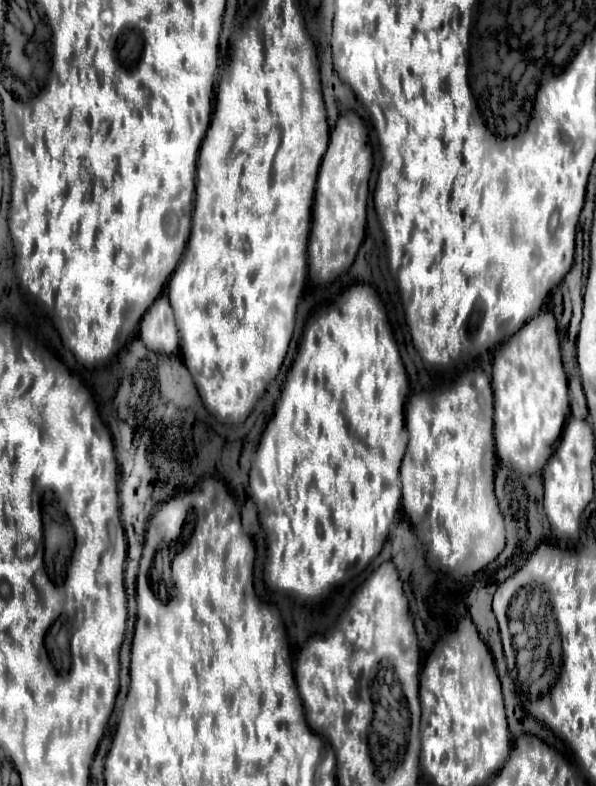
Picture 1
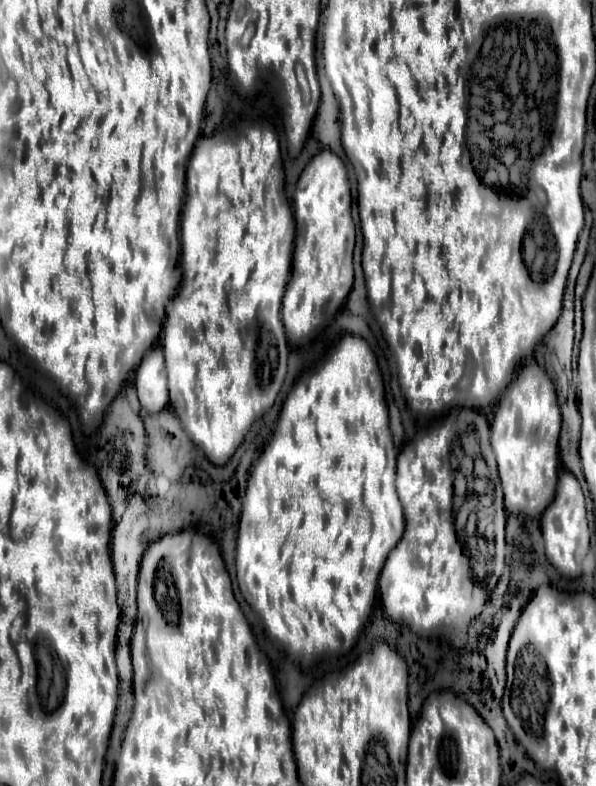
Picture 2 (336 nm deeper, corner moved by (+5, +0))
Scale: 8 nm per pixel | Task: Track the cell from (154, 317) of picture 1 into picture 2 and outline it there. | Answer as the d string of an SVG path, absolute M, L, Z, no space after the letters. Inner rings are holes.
M159 347L151 349L151 353L147 353L145 359L141 361L135 375L135 389L143 413L155 415L167 407L169 403L167 373L165 373L163 351Z

